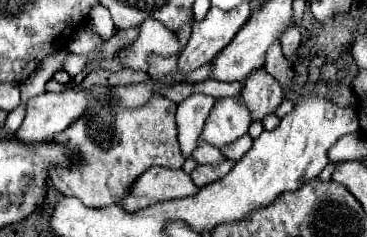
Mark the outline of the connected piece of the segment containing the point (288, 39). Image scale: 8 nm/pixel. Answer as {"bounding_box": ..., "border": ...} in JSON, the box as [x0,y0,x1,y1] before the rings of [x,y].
{"bounding_box":[281,24,301,56],"border":[[[291,24],[291,26],[287,28],[287,32],[283,32],[283,36],[281,36],[283,54],[285,54],[285,56],[291,56],[291,54],[299,48],[299,42],[301,42],[299,26],[297,26],[297,24]]]}

